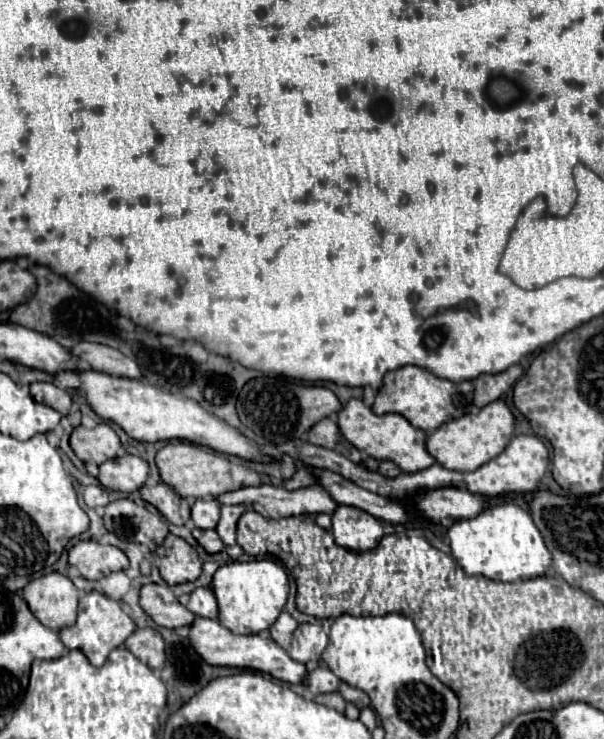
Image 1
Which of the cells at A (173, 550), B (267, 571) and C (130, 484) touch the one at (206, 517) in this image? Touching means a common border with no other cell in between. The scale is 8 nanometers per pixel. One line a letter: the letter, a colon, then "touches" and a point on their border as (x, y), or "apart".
A: apart
B: apart
C: apart

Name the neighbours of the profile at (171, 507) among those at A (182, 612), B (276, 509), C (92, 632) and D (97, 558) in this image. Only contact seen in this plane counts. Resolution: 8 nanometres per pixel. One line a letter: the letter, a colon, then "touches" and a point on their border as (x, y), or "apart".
A: apart
B: apart
C: apart
D: apart

